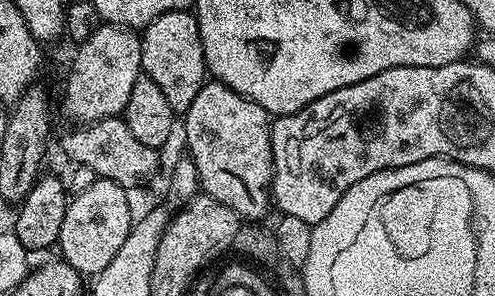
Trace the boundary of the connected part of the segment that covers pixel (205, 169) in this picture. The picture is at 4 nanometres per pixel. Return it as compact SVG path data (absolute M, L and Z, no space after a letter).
M209 79L198 90L190 110L182 114L187 155L194 162L203 195L230 206L248 222L260 222L272 199L272 126L270 113L258 102L242 98L224 84Z

